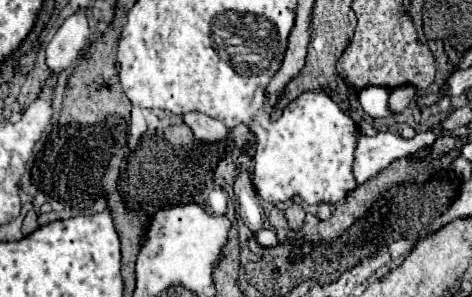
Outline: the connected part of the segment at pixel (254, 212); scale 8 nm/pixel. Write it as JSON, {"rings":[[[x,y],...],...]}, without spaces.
{"rings":[[[242,153],[238,167],[240,167],[240,175],[234,181],[234,193],[236,193],[236,201],[240,205],[240,219],[244,221],[244,225],[252,231],[262,229],[264,225],[264,209],[260,205],[260,199],[256,197],[254,189],[252,189],[252,181],[246,173],[246,167],[250,163],[250,155]]]}

